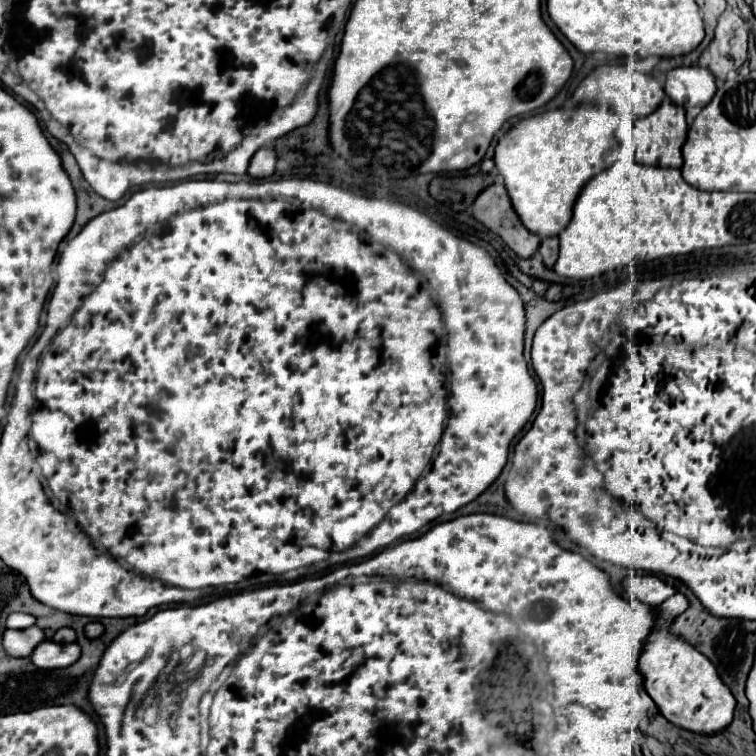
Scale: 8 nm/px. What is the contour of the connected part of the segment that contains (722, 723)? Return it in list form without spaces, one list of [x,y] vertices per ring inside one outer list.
[[[679,593],[655,607],[655,625],[649,635],[643,639],[641,653],[641,673],[645,677],[645,689],[661,709],[661,713],[675,725],[695,731],[695,733],[715,733],[723,731],[733,721],[735,697],[721,681],[715,665],[703,655],[697,653],[687,641],[675,637],[667,631],[669,623],[687,609],[687,599]]]

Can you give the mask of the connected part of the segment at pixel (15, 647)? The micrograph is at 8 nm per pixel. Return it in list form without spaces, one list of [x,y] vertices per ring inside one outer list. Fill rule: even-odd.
[[[29,627],[29,629],[21,629],[21,631],[13,631],[7,629],[3,635],[3,647],[11,657],[31,657],[33,649],[43,643],[47,637],[43,633],[43,629]]]

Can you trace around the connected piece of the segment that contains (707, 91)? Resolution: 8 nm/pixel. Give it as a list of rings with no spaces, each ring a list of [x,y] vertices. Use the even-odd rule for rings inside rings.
[[[697,65],[691,67],[675,67],[667,73],[665,81],[665,93],[673,103],[695,107],[695,105],[707,105],[711,97],[717,91],[713,73],[709,69],[701,69]]]

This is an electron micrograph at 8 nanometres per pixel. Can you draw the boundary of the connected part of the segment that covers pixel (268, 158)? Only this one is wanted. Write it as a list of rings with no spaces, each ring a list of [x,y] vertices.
[[[263,147],[255,153],[255,157],[251,159],[249,165],[249,175],[251,177],[269,177],[275,171],[275,163],[277,163],[277,155],[271,147]]]

